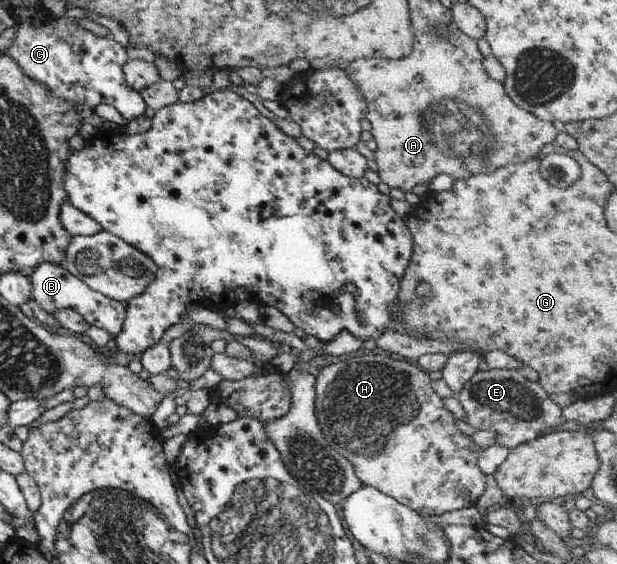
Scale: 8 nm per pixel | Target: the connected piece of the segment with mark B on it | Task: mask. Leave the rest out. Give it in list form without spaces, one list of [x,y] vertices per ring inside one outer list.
[[[41,262],[30,276],[31,297],[47,314],[53,314],[55,310],[73,309],[86,320],[87,324],[103,328],[105,332],[114,337],[120,332],[124,321],[124,303],[109,300],[103,294],[91,290],[75,275],[69,274],[62,265]]]

